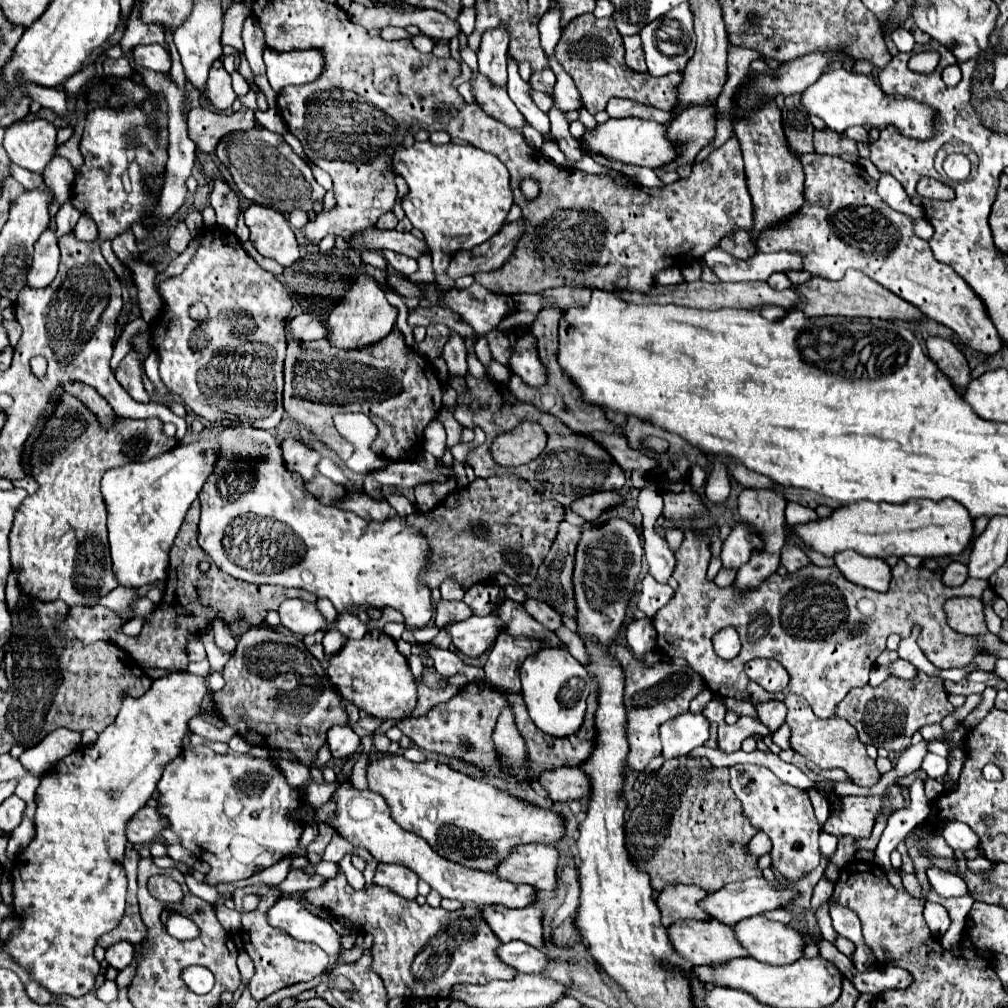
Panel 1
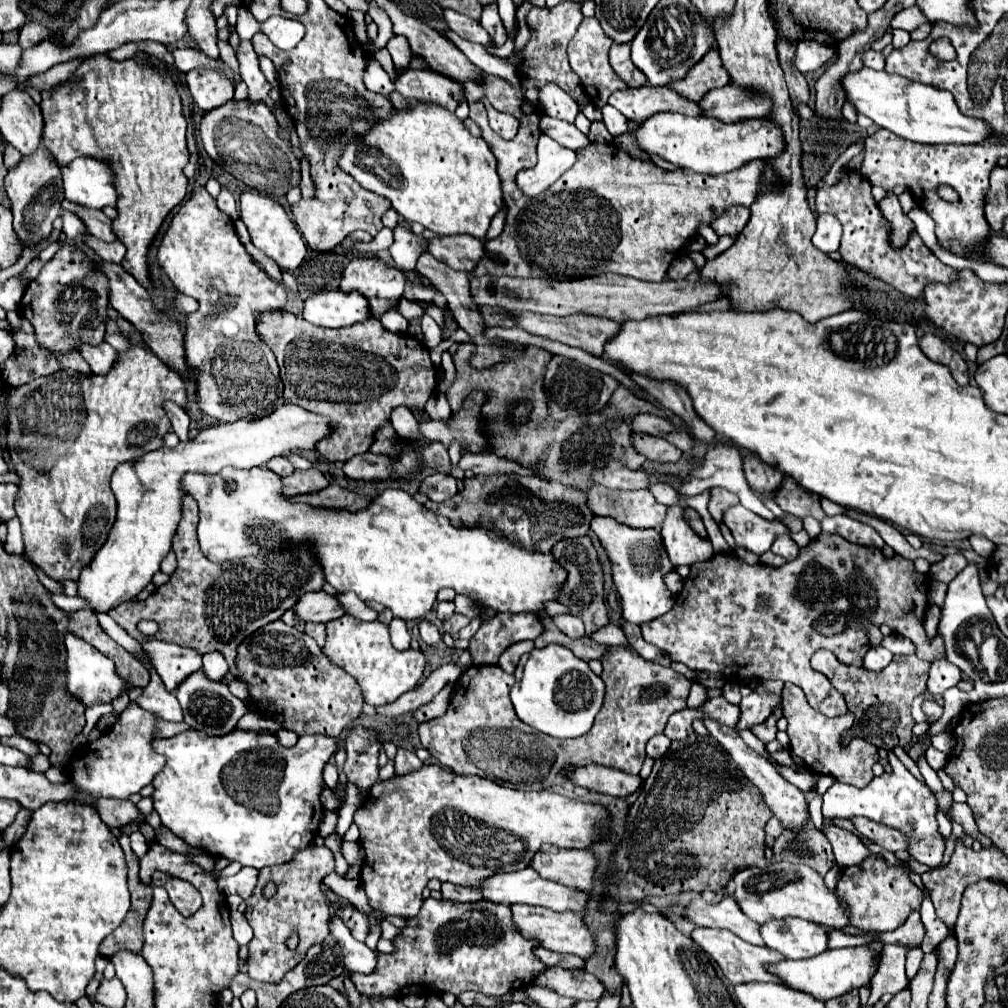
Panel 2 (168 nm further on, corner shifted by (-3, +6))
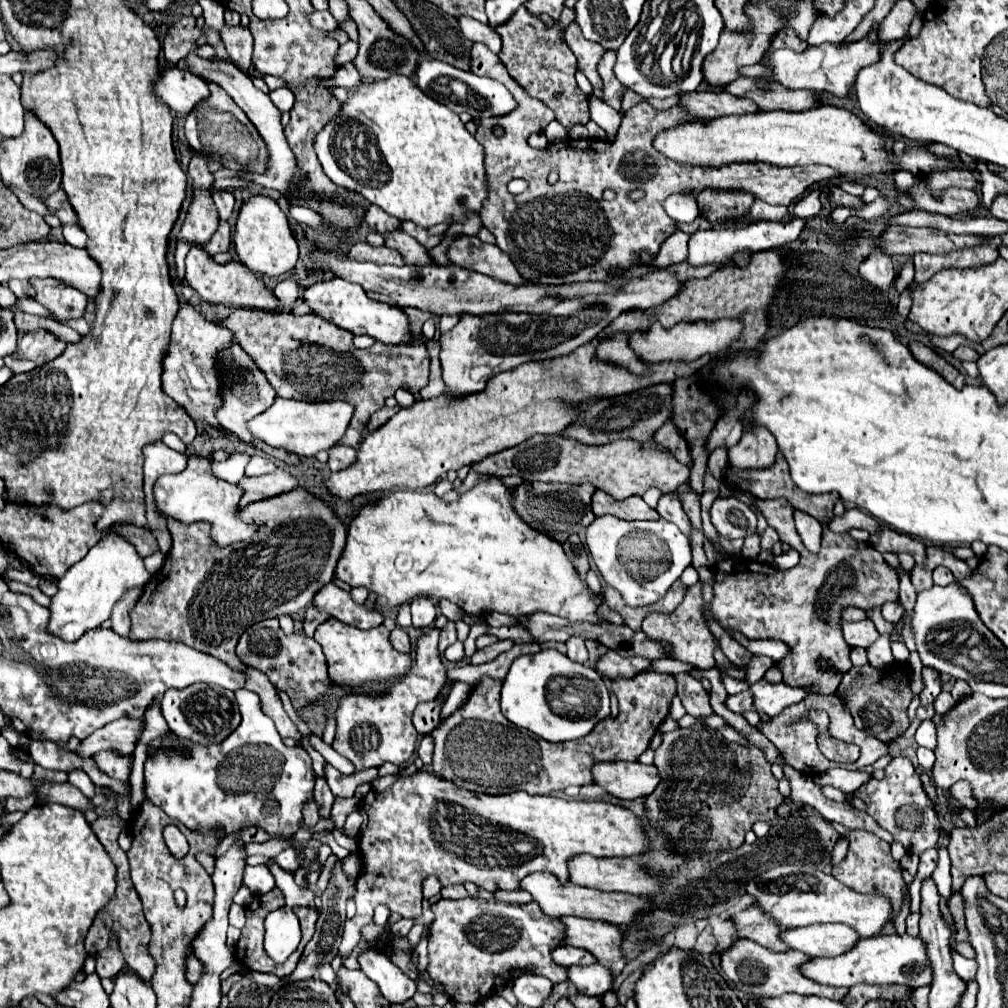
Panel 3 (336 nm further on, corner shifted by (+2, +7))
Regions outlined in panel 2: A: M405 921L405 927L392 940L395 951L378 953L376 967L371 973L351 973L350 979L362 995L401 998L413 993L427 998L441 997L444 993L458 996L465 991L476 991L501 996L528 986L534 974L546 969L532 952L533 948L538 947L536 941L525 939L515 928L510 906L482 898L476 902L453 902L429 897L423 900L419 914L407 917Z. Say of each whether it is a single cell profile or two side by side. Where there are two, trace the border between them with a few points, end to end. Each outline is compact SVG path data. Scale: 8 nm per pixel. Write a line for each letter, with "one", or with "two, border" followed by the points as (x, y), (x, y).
A: one

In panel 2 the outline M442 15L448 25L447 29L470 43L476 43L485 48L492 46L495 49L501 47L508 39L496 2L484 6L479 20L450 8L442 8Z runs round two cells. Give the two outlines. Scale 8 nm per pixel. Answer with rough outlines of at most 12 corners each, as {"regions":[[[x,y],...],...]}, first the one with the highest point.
{"regions":[[[497,3],[484,6],[479,24],[490,36],[492,48],[508,35]],[[442,8],[448,30],[489,48],[490,36],[478,20]]]}

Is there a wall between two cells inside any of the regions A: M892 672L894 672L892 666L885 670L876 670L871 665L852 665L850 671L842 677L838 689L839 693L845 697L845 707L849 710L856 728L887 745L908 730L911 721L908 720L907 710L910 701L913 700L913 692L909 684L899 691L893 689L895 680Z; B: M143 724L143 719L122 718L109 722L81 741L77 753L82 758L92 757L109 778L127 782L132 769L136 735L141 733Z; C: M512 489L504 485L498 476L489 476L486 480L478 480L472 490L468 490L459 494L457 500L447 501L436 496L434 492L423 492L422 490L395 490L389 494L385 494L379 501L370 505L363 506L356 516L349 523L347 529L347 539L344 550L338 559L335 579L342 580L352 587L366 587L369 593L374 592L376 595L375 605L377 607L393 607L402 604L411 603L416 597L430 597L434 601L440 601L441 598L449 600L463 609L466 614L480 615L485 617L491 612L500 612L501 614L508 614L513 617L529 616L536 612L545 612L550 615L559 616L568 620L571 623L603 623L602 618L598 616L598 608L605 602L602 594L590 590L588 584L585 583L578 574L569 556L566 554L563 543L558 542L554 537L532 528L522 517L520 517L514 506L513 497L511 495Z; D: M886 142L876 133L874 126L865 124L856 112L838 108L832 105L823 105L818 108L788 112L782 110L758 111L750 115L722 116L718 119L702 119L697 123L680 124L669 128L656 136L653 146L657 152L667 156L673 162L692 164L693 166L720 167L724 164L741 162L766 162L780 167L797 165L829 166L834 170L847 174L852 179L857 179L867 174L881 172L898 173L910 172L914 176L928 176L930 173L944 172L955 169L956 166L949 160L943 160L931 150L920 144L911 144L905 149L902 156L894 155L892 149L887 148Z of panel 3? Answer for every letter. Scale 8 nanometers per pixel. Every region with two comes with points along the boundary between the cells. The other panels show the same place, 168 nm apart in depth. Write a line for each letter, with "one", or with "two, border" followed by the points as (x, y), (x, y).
A: one
B: two, border (132, 755), (119, 755), (115, 751), (102, 750), (97, 751), (91, 756)
C: one
D: one

